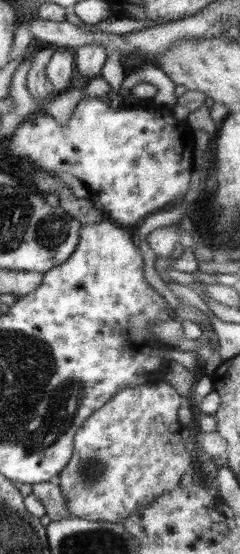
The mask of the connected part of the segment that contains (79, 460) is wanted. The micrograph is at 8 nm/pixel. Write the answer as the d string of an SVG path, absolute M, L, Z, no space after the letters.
M162 380L153 381L143 385L133 386L133 388L125 388L115 396L113 396L105 405L102 405L95 413L92 413L81 424L81 427L75 432L73 455L69 463L60 471L55 481L59 484L65 496L67 496L67 504L69 504L70 515L80 519L87 519L89 521L107 521L111 523L123 523L128 515L136 513L141 506L151 504L159 494L169 492L169 490L179 486L181 483L181 476L187 473L187 469L195 468L196 462L193 455L190 453L189 438L186 435L186 428L178 420L178 411L181 406L185 406L188 399L179 395L175 388L169 383Z

